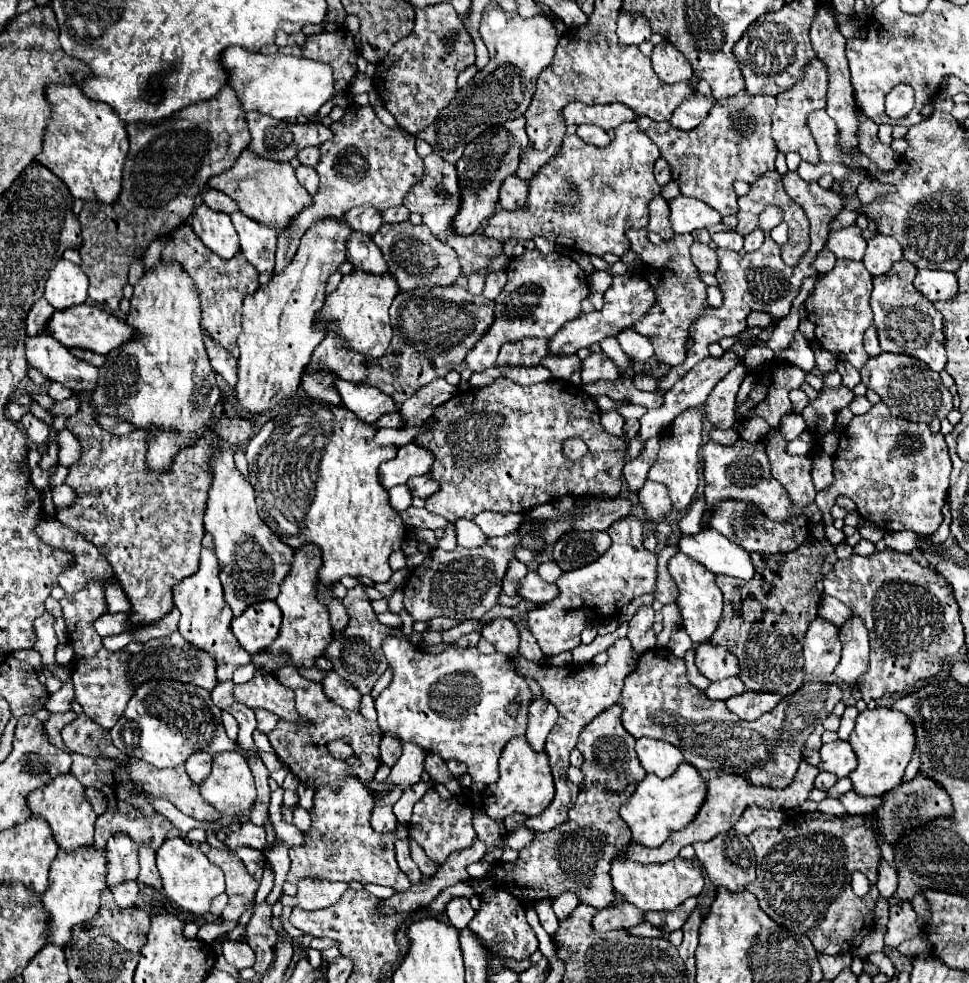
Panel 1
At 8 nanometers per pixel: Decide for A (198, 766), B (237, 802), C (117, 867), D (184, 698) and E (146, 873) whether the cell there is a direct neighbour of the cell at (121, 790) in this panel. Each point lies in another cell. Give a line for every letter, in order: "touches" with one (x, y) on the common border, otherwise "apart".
A: touches (189, 775)
B: touches (208, 802)
C: touches (125, 834)
D: touches (153, 765)
E: touches (148, 846)

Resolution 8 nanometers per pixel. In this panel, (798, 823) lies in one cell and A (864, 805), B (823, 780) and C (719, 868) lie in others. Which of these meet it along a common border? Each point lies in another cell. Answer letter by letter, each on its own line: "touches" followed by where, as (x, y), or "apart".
A: touches (855, 814)
B: apart
C: touches (755, 860)

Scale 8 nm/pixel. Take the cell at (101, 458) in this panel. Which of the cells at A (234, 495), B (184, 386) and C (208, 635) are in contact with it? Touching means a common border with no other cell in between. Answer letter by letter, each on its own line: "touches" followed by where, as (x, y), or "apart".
A: touches (208, 491)
B: touches (173, 457)
C: touches (185, 577)

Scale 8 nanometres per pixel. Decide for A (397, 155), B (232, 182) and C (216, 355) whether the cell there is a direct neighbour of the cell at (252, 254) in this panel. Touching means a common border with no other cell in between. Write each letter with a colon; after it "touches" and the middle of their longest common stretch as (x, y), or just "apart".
A: touches (275, 252)
B: touches (259, 221)
C: apart

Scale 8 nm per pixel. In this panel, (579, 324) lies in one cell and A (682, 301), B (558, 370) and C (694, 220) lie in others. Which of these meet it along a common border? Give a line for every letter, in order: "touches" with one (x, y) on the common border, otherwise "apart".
A: touches (649, 309)
B: touches (561, 353)
C: apart

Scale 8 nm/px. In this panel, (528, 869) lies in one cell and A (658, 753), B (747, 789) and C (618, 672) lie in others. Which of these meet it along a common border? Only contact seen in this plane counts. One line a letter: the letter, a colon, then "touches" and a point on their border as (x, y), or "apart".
A: apart
B: touches (626, 849)
C: touches (567, 815)

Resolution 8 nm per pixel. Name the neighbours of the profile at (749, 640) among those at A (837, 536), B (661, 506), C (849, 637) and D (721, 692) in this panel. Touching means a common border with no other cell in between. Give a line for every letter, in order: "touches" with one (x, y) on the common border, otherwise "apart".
A: touches (830, 542)
B: apart
C: apart
D: touches (742, 682)

